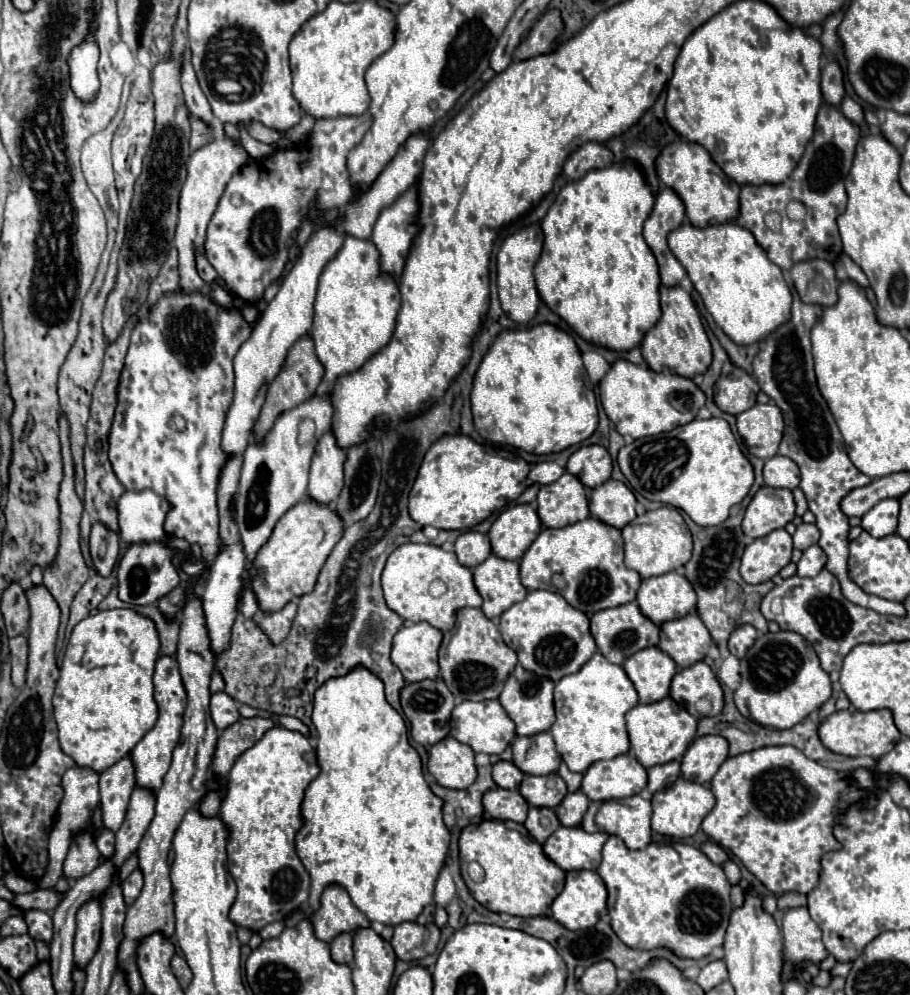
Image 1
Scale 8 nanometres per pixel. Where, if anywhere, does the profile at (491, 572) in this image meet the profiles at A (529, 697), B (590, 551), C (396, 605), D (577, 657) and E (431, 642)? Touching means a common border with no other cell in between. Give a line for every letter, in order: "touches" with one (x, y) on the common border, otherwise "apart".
A: apart
B: touches (520, 578)
C: touches (476, 588)
D: touches (512, 604)
E: apart

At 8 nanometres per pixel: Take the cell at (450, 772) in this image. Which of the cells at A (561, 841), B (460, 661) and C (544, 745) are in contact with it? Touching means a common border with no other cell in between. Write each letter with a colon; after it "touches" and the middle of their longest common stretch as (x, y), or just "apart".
A: apart
B: apart
C: apart

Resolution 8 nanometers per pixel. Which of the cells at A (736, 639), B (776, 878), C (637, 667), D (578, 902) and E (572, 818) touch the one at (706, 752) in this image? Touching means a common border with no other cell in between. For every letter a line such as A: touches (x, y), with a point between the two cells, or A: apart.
A: apart
B: touches (717, 770)
C: apart
D: apart
E: apart

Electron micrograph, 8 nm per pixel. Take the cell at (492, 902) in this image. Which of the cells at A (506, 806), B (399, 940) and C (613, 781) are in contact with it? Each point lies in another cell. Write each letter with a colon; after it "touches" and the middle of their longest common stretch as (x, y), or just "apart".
A: touches (504, 820)
B: apart
C: apart

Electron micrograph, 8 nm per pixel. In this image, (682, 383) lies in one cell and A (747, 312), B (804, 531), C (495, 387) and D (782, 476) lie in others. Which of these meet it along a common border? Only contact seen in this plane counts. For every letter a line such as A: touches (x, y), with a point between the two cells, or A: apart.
A: apart
B: apart
C: touches (598, 397)
D: apart

